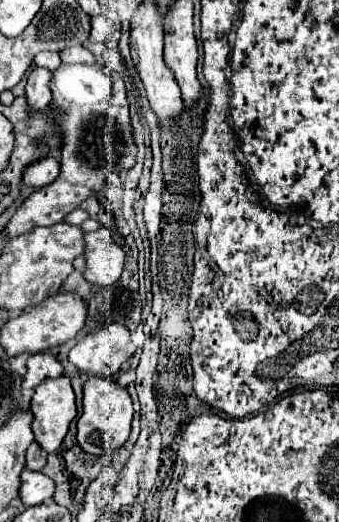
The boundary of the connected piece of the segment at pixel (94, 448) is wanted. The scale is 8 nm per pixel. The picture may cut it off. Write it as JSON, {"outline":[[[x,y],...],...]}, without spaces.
{"outline":[[[89,378],[83,386],[83,414],[77,420],[77,444],[83,452],[103,456],[115,448],[121,448],[131,432],[133,402],[125,388],[113,380]]]}

